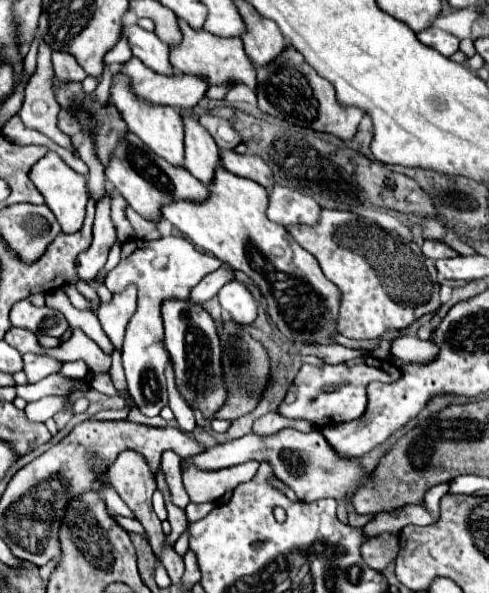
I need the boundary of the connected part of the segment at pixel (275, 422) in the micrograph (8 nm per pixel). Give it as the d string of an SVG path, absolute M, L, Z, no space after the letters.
M267 413L267 415L263 415L263 417L253 421L253 433L261 435L261 437L277 433L277 431L281 431L285 427L295 427L299 431L313 431L313 429L317 429L317 427L311 427L307 421L303 421L303 423L291 421L291 419L285 419L281 415L277 415L277 413Z

